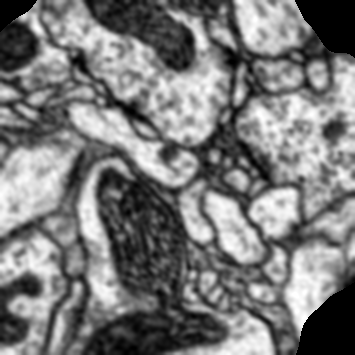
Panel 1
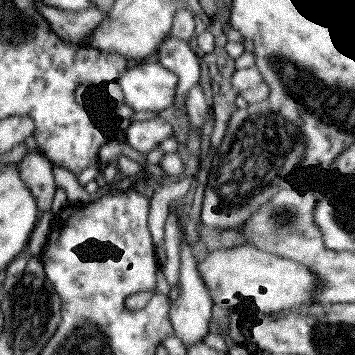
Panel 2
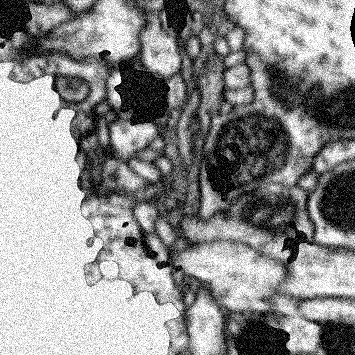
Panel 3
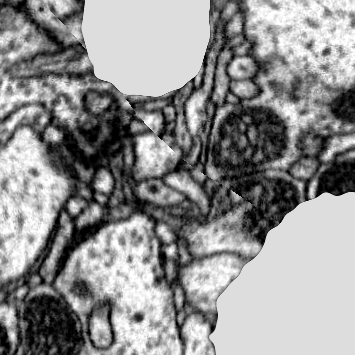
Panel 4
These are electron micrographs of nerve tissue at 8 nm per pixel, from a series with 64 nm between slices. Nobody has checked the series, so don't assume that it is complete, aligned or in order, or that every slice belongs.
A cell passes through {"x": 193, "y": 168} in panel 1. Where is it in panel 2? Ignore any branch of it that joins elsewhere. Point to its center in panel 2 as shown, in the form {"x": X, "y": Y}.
{"x": 191, "y": 314}

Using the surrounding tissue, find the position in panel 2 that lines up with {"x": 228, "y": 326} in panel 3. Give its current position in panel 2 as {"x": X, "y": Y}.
{"x": 215, "y": 322}

